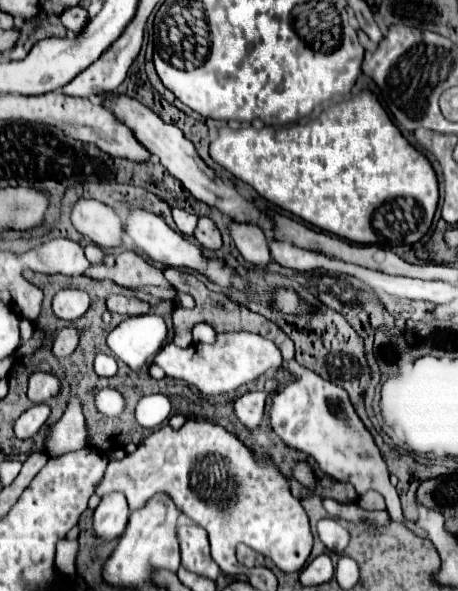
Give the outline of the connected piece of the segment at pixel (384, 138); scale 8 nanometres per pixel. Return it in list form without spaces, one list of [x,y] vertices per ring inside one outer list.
[[[360,92],[358,96],[352,96],[346,102],[328,106],[318,120],[306,124],[306,126],[264,126],[264,128],[240,128],[240,130],[232,130],[228,126],[220,128],[218,138],[210,144],[210,156],[216,164],[220,164],[222,168],[226,168],[230,174],[234,174],[238,180],[250,184],[262,198],[266,198],[270,204],[276,204],[282,210],[292,212],[294,216],[302,218],[304,222],[324,228],[326,232],[334,232],[340,238],[346,238],[350,242],[358,242],[358,244],[380,244],[380,246],[402,246],[402,244],[412,244],[418,242],[430,228],[434,212],[436,212],[436,204],[438,204],[438,180],[436,174],[430,166],[430,162],[418,152],[414,150],[408,140],[400,134],[400,130],[392,124],[392,120],[388,118],[388,114],[384,112],[384,108],[380,106],[378,98],[372,92]]]

